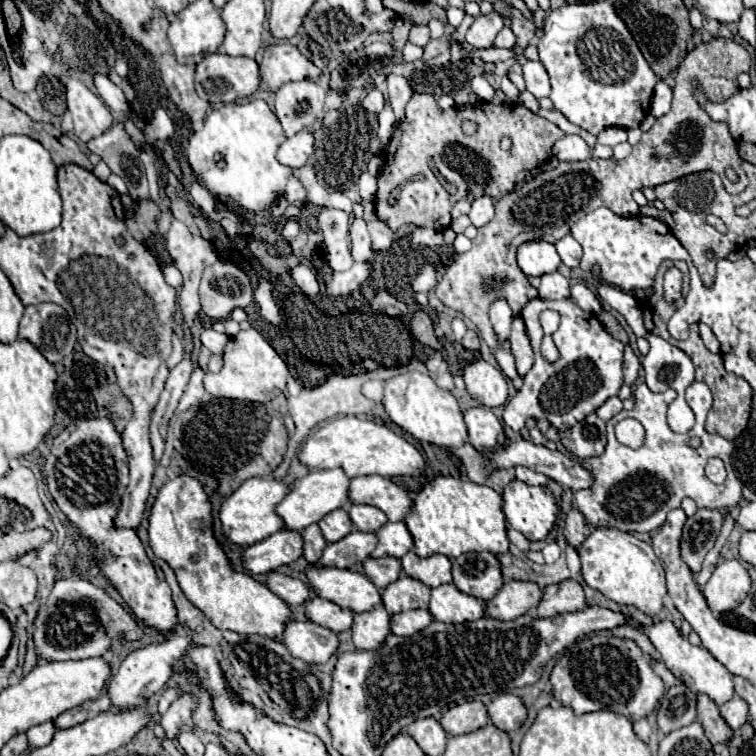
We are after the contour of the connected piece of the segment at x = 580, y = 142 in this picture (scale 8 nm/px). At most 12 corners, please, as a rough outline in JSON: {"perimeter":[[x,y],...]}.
{"perimeter":[[579,134],[555,142],[559,160],[587,160],[591,148]]}

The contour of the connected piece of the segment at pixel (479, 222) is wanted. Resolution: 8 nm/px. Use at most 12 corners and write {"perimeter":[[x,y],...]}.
{"perimeter":[[475,198],[469,218],[475,228],[493,218],[493,200]]}

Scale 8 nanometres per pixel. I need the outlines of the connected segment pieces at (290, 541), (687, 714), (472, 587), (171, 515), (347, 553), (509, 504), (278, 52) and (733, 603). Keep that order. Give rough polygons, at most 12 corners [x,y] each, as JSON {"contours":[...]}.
{"contours":[[[279,530],[243,550],[243,568],[267,574],[303,554],[299,532]],[[679,684],[659,702],[663,734],[697,720],[697,692]],[[491,552],[453,560],[453,584],[491,600],[505,584]],[[195,478],[159,490],[149,544],[219,630],[283,636],[289,606],[233,572]],[[353,530],[327,544],[319,568],[353,568],[369,558],[375,534]],[[511,480],[503,490],[507,522],[543,540],[557,504],[547,486]],[[295,46],[265,50],[261,78],[271,90],[291,80],[319,76]],[[739,560],[717,564],[703,594],[713,612],[735,610],[751,588]]]}

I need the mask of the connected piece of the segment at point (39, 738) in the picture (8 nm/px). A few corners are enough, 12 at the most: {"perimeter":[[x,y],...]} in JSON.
{"perimeter":[[43,722],[27,730],[31,748],[43,748],[51,742],[57,728]]}

